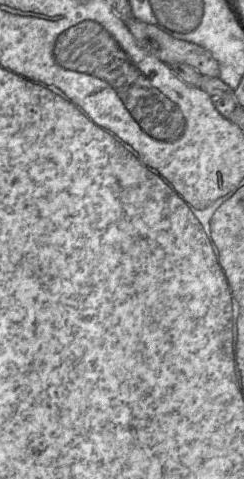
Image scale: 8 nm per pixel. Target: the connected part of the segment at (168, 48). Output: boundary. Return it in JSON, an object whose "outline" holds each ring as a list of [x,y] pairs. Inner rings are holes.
{"outline":[[[135,18],[122,19],[137,46],[167,65],[187,64],[202,76],[219,77],[219,65],[203,47],[177,39],[158,27]]]}

